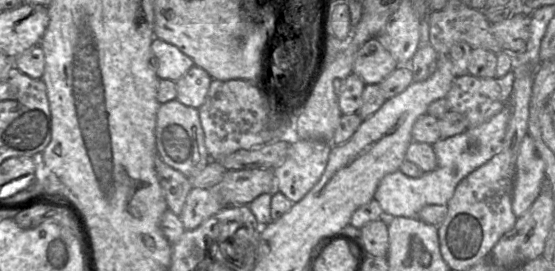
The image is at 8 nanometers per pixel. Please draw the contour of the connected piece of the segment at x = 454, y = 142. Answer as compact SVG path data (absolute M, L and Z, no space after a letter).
M508 101L508 105L487 122L468 128L461 134L440 139L433 144L437 159L435 170L425 172L419 178L407 177L400 170L387 174L378 184L374 199L383 212L394 217L415 218L424 206L430 204L447 206L458 184L501 151L509 118Z

